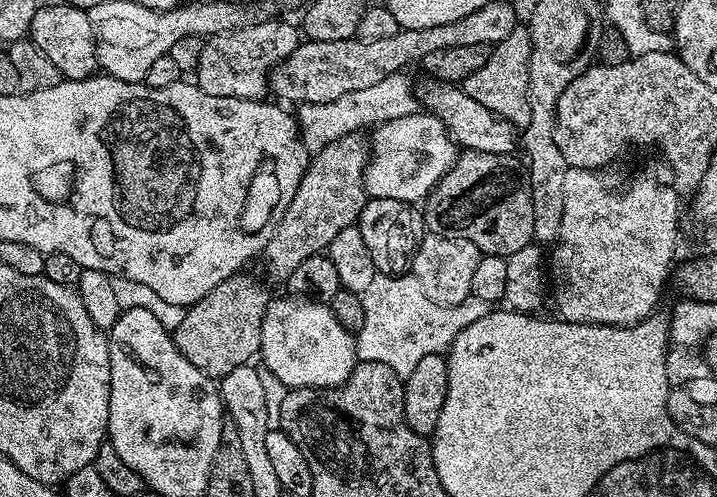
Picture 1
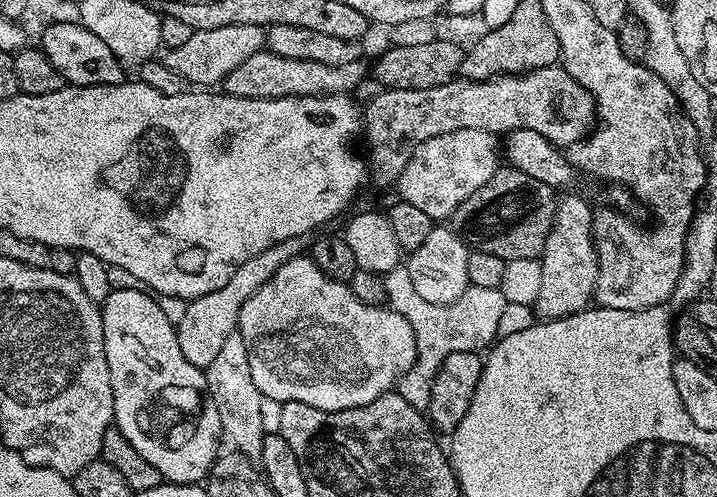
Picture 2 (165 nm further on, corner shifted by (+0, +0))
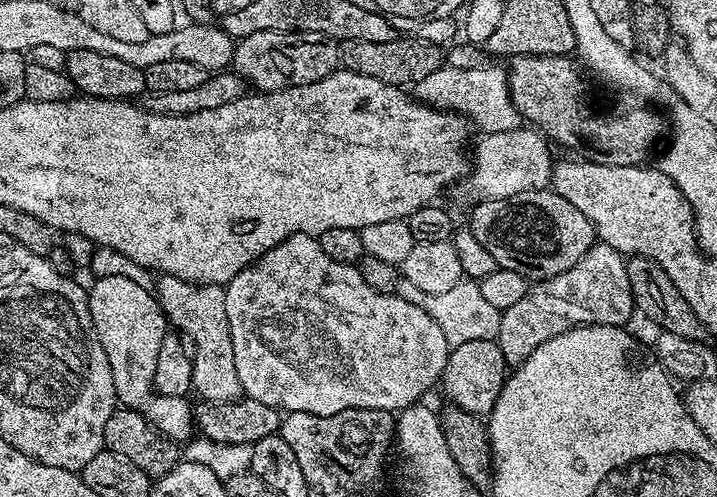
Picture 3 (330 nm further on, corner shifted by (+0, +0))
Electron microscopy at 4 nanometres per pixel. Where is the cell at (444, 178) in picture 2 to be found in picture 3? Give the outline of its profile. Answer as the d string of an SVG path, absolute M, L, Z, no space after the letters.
M521 126L514 130L485 132L479 138L481 140L476 144L476 165L473 168L471 165L467 177L473 201L510 198L523 192L539 192L549 187L554 155L552 156L550 141L543 132L537 132L531 126Z

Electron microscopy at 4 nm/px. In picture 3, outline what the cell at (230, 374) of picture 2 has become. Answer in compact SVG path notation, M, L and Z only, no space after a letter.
M161 275L154 284L154 295L171 327L181 337L196 343L192 357L192 387L201 401L210 404L233 404L241 399L244 387L238 382L238 370L234 366L234 344L230 338L230 322L226 318L226 294L219 284L191 284L182 278Z

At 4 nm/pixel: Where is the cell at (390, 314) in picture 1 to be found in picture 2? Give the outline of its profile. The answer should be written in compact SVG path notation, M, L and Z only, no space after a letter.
M404 264L385 273L384 285L388 298L387 305L410 322L410 328L414 330L415 336L416 363L412 365L410 371L403 373L402 379L397 381L396 391L410 406L424 412L429 406L430 388L433 386L438 366L450 354L480 352L487 349L501 331L500 324L505 312L508 311L508 305L499 288L472 285L469 285L454 303L427 302L415 289L408 267Z

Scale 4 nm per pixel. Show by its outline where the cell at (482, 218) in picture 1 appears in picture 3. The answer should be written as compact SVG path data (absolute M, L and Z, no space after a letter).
M555 190L481 200L475 207L470 221L474 238L494 254L497 268L514 270L514 274L522 274L530 282L549 280L570 270L598 240L590 218Z

